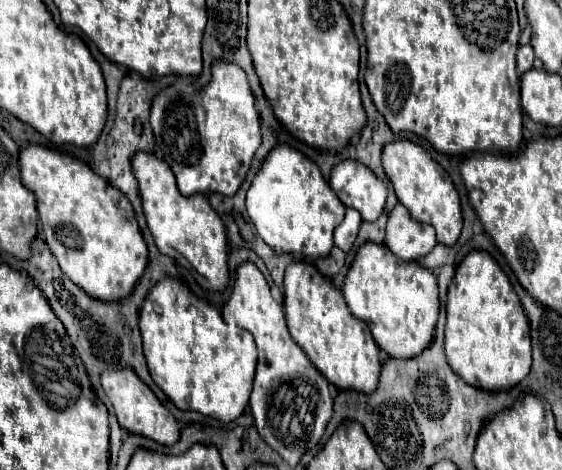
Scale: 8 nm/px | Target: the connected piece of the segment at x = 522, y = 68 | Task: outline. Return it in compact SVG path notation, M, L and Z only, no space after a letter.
M523 45L519 47L517 51L517 71L519 73L525 73L529 69L533 69L535 65L535 51L531 45Z

